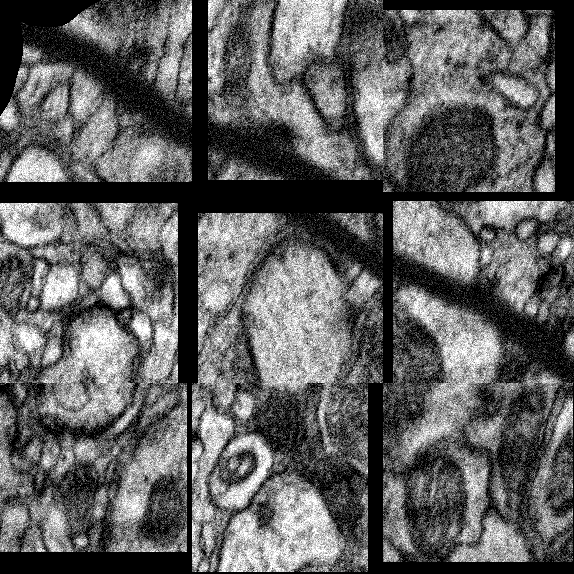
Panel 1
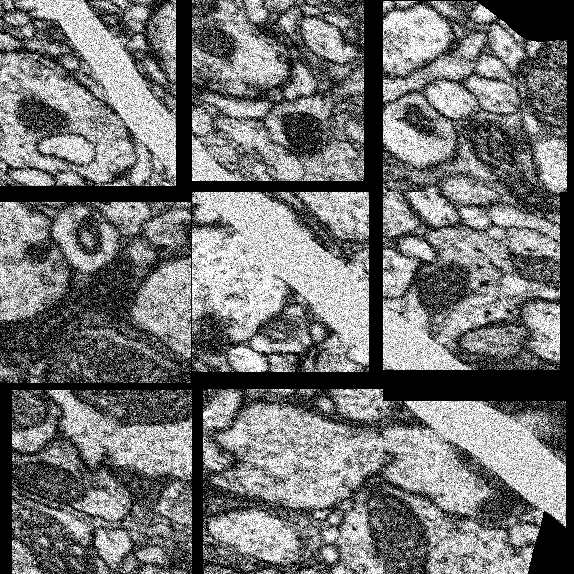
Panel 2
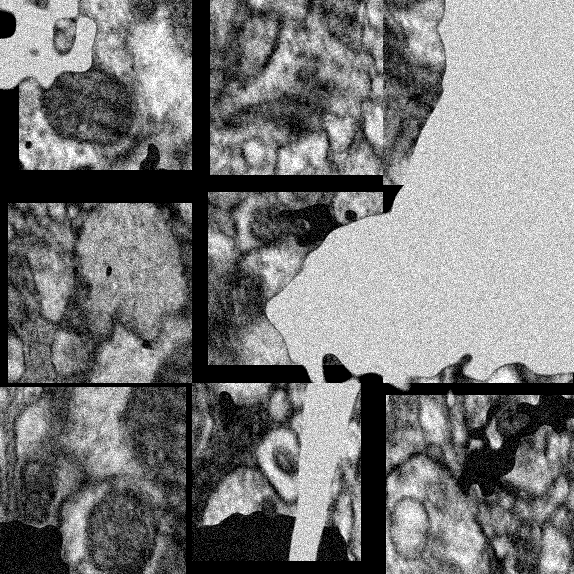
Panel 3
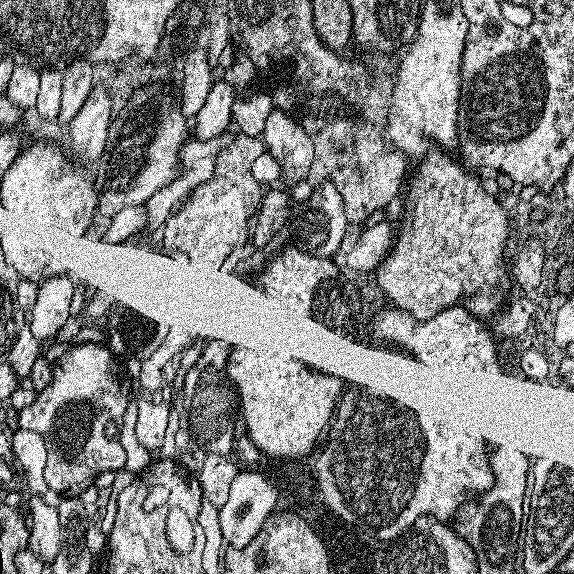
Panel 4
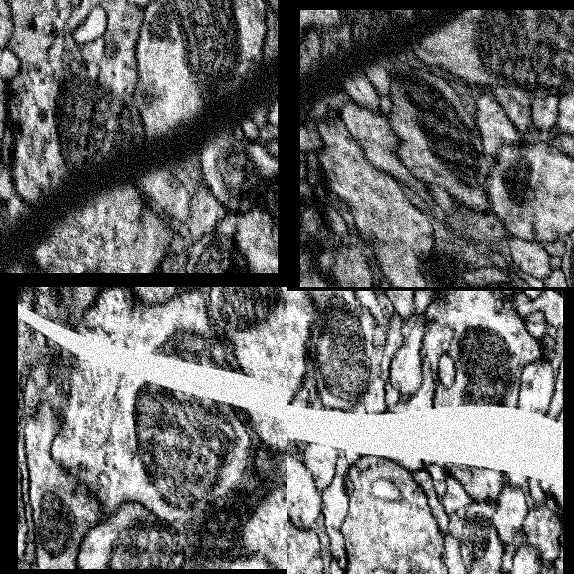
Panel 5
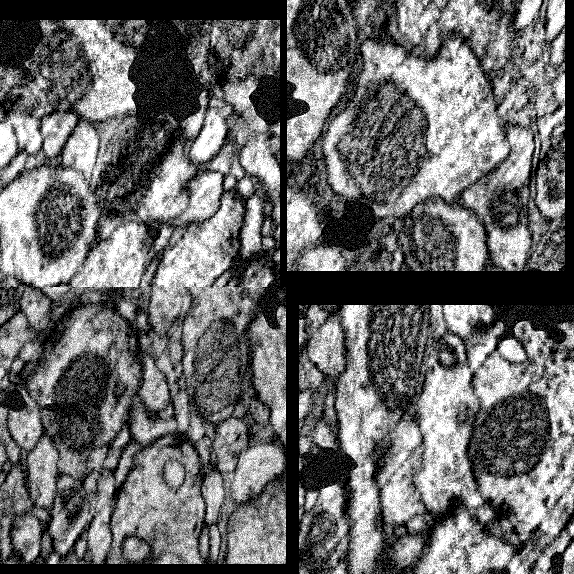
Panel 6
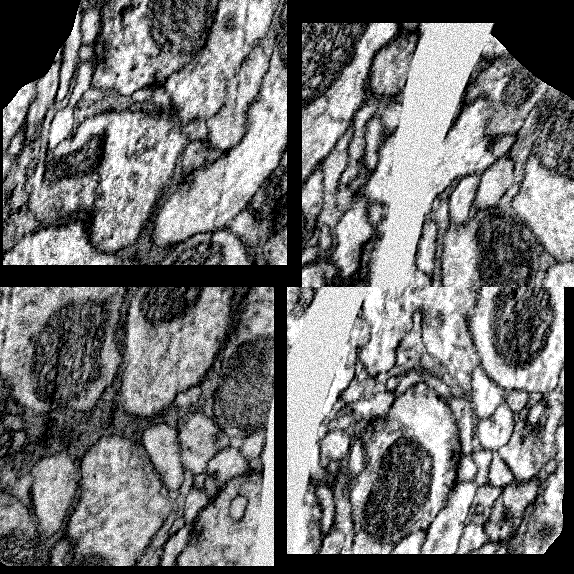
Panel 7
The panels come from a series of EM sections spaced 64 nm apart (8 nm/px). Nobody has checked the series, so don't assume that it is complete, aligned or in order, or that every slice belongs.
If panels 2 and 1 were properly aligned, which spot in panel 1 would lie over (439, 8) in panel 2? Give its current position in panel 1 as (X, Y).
(7, 166)

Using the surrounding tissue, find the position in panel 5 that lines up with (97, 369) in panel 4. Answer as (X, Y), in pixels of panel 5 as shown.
(460, 301)

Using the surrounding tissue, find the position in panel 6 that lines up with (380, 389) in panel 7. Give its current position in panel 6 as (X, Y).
(147, 327)

